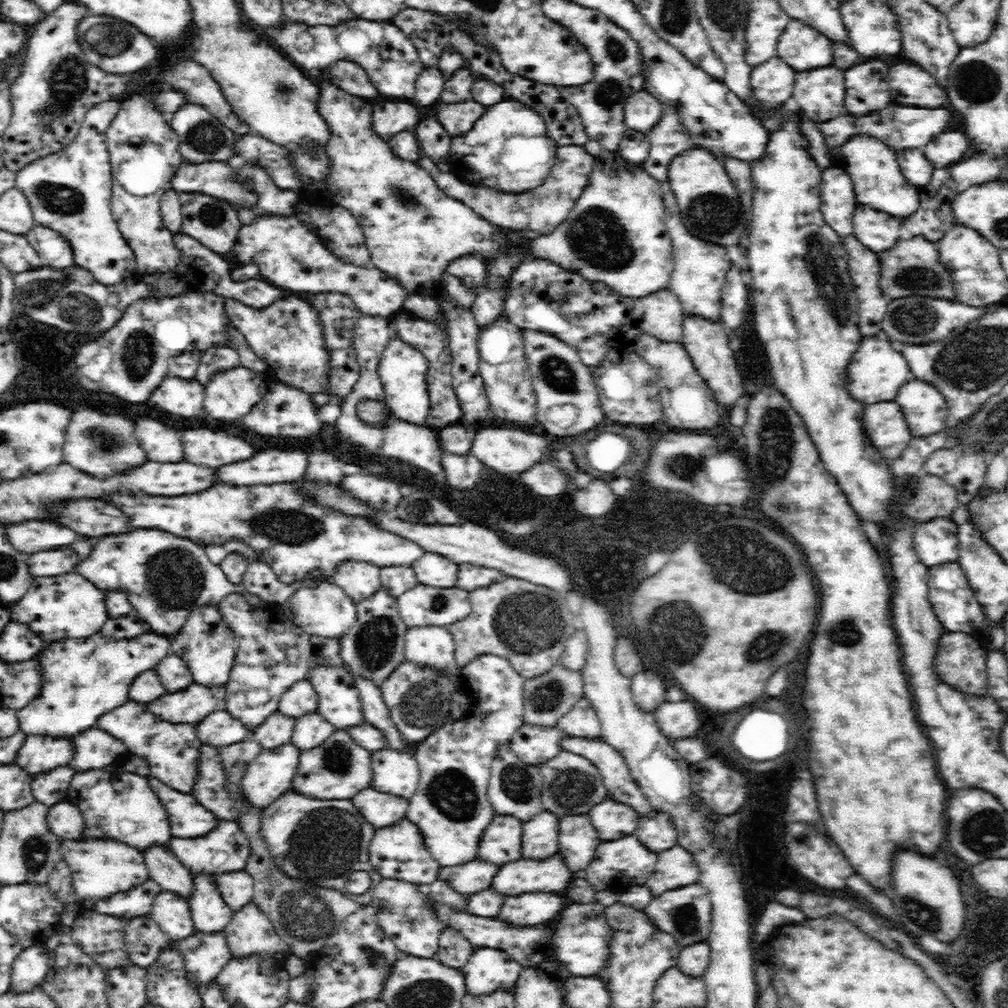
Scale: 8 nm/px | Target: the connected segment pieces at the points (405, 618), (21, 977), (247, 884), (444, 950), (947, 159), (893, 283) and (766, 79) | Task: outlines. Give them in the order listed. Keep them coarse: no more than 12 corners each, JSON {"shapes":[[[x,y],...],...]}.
{"shapes":[[[417,584],[397,598],[408,628],[446,627],[471,612],[461,588]],[[43,945],[12,963],[9,991],[34,991],[50,969]],[[243,870],[220,874],[215,886],[233,913],[251,902]],[[444,928],[434,958],[459,970],[475,949],[457,930]],[[944,132],[924,146],[936,168],[962,161],[971,148],[960,132]],[[901,238],[877,254],[889,300],[955,300],[934,242]],[[780,58],[753,67],[751,98],[763,111],[792,96],[794,69]]]}

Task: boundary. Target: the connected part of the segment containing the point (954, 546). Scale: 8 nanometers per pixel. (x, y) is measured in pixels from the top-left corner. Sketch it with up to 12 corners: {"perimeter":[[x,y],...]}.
{"perimeter":[[919,523],[913,539],[928,567],[957,562],[957,525]]}

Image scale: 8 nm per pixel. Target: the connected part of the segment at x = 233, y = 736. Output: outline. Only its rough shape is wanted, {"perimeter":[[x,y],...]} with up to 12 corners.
{"perimeter":[[225,710],[196,725],[201,746],[226,747],[251,738]]}

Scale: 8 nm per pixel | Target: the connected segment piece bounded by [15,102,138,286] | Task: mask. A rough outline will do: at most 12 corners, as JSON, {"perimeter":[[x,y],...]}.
{"perimeter":[[120,102],[94,105],[64,150],[15,187],[34,224],[62,234],[105,286],[138,273],[111,215],[105,132]]}

